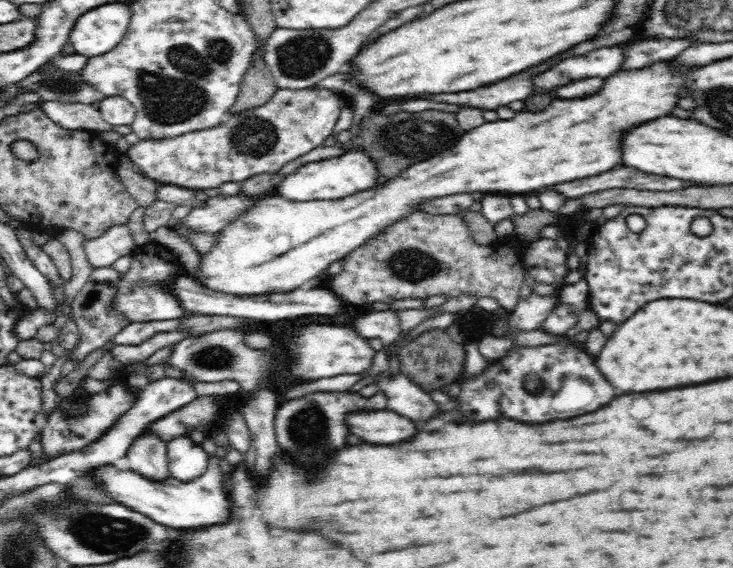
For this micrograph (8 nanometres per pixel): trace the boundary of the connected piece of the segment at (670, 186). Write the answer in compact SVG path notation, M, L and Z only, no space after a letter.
M622 164L622 166L601 175L596 175L594 178L576 180L576 182L570 182L570 184L558 184L558 186L552 186L550 189L558 190L558 193L568 197L568 199L575 199L584 197L586 194L594 194L612 188L667 192L668 190L687 188L687 186L690 187L693 184L687 184L684 181L665 176L648 175L636 168Z

